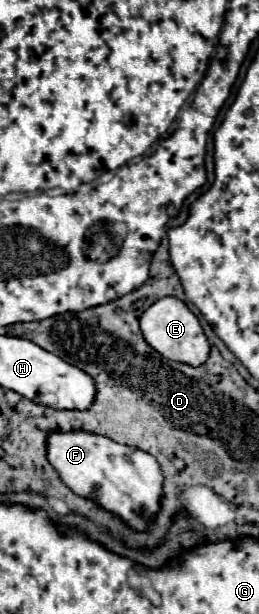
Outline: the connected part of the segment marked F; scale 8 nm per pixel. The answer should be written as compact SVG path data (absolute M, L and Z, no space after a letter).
M58 429L58 431L50 431L46 437L46 459L58 471L60 479L76 495L92 497L96 503L110 509L112 513L116 513L118 517L122 517L128 525L132 525L136 529L146 529L150 515L154 515L158 511L160 487L162 487L160 465L152 455L148 455L136 447L120 445L104 435L96 435L96 433L88 433L88 431L60 431Z

